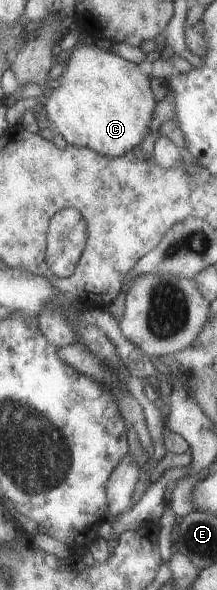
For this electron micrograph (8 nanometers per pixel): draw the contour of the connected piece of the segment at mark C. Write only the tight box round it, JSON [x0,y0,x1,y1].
[42,30,158,157]

